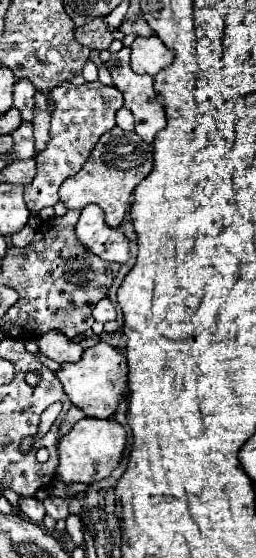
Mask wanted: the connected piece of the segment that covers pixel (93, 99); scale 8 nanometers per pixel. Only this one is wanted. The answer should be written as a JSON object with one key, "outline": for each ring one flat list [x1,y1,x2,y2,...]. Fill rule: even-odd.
{"outline":[[100,81,82,83,80,87,74,83,60,83,50,91,50,99,54,103,50,139,46,143,46,149,34,157,38,167,34,181,24,187,24,199,30,211,40,211,60,201,60,185,64,183,64,179,78,173,98,139,116,125,114,115,124,103,122,93,116,87,106,87]]}

